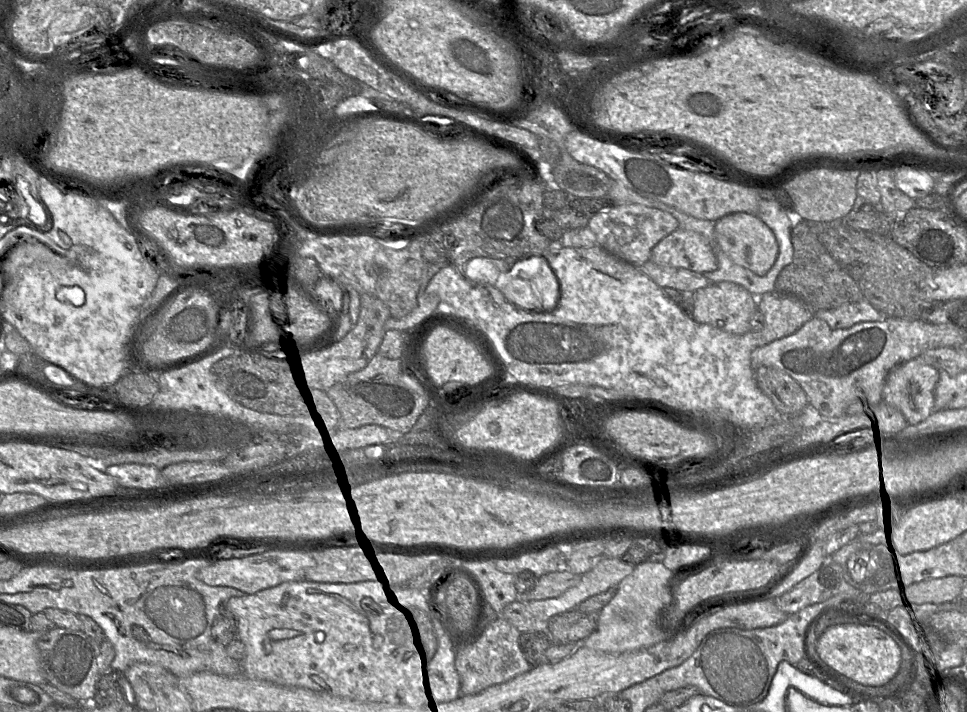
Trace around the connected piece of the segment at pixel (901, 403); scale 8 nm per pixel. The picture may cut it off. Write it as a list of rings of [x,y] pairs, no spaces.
[[[920,356],[900,363],[885,378],[882,402],[900,411],[909,424],[919,423],[933,412],[939,378],[939,370]]]

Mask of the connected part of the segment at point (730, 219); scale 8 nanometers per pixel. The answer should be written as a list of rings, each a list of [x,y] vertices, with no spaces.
[[[746,212],[725,215],[715,221],[718,246],[737,265],[764,276],[778,256],[778,244],[771,229],[757,216]]]

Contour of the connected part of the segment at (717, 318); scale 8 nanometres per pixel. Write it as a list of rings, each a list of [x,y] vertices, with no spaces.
[[[729,281],[711,283],[693,292],[692,318],[733,334],[750,331],[750,319],[758,309],[758,298],[744,287]]]

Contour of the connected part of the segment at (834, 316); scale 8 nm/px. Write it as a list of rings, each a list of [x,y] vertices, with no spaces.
[[[864,297],[852,303],[844,303],[836,308],[818,310],[814,317],[823,319],[833,329],[844,329],[859,322],[880,321],[886,316]]]

